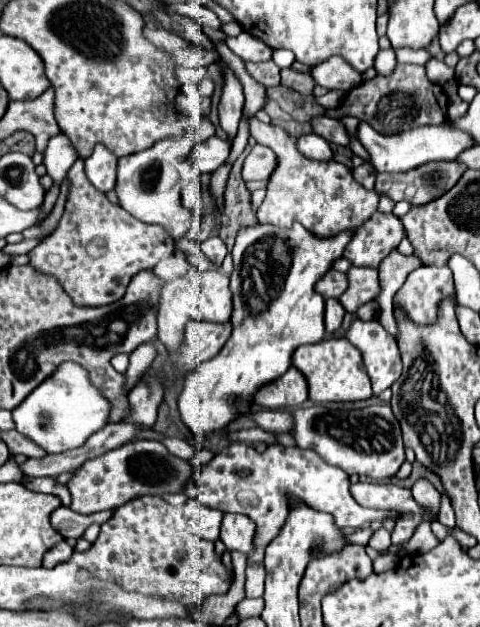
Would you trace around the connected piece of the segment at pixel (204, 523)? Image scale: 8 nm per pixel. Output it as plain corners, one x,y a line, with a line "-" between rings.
187,500
187,504
181,508
185,518
185,528
209,542
215,542
219,538
219,524
223,518
223,512
209,508
201,504
199,500

